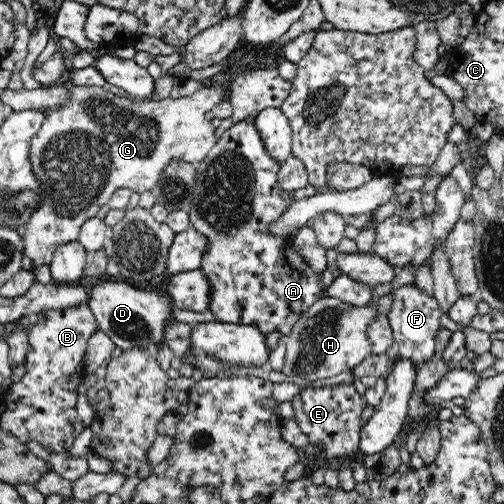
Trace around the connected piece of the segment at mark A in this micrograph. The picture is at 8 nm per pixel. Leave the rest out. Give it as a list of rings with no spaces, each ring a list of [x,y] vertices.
[[[249,120],[234,123],[220,136],[204,160],[195,165],[196,180],[187,211],[192,228],[207,240],[199,269],[206,275],[210,287],[208,310],[218,322],[256,326],[265,335],[274,331],[287,335],[300,313],[326,296],[328,286],[322,285],[321,275],[298,254],[294,237],[277,238],[271,233],[271,224],[296,202],[294,192],[282,191],[278,184],[280,162],[268,154],[258,128]]]

